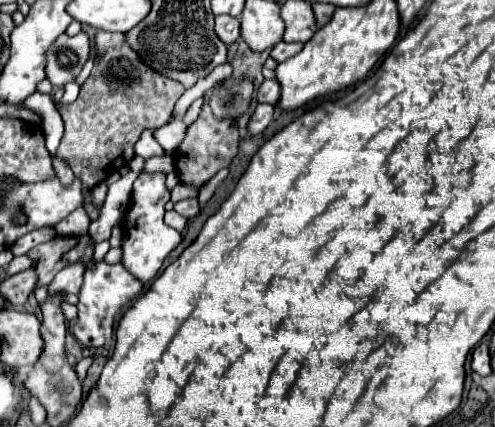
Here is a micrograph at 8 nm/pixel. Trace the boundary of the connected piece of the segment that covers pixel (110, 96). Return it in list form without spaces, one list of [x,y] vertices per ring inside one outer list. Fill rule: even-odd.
[[[99,31],[95,43],[99,55],[77,101],[57,107],[65,133],[55,153],[55,157],[63,159],[81,179],[83,209],[91,221],[99,217],[99,207],[93,205],[91,197],[93,187],[133,159],[133,145],[141,133],[145,129],[165,125],[171,119],[173,105],[185,91],[183,85],[177,85],[177,81],[169,81],[167,77],[153,73],[147,65],[141,65],[141,61],[137,61],[137,53],[129,53],[129,49],[121,45],[121,33]]]

